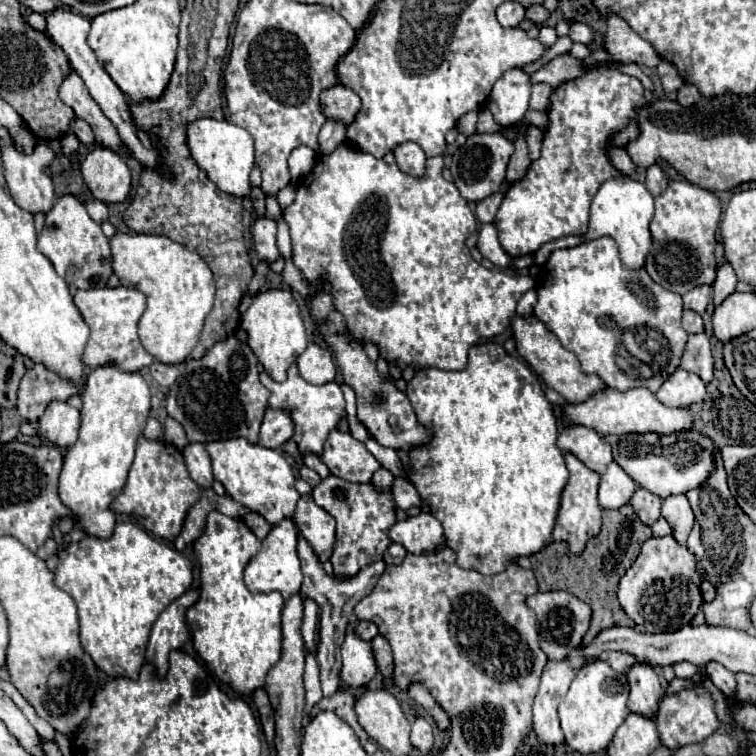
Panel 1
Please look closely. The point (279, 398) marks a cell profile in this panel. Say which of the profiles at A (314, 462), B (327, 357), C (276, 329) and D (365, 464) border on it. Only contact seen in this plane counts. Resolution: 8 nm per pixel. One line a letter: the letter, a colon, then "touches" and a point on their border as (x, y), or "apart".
A: touches (311, 453)
B: touches (311, 382)
C: touches (273, 378)
D: touches (325, 440)

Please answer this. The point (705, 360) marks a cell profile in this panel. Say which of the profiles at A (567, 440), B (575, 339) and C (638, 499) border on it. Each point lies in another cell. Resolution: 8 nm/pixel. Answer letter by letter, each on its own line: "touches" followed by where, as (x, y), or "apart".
A: apart
B: touches (684, 349)
C: apart

